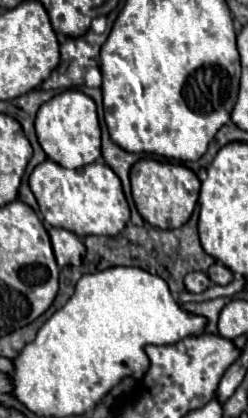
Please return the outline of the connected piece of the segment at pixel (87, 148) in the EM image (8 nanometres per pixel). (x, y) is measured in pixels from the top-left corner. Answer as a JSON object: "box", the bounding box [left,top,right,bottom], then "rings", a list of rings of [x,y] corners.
{"box":[36,90,100,168],"rings":[[[66,90],[42,104],[36,116],[36,134],[46,156],[64,168],[80,168],[100,158],[98,112],[94,100],[84,92]]]}

